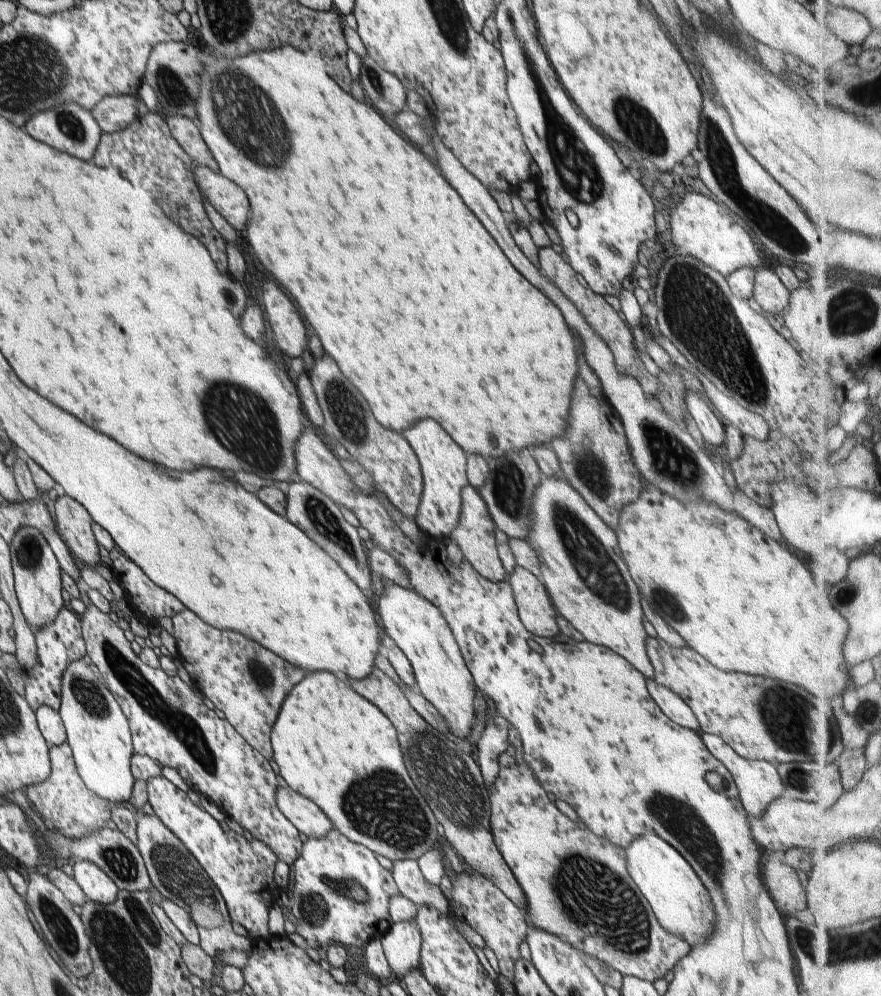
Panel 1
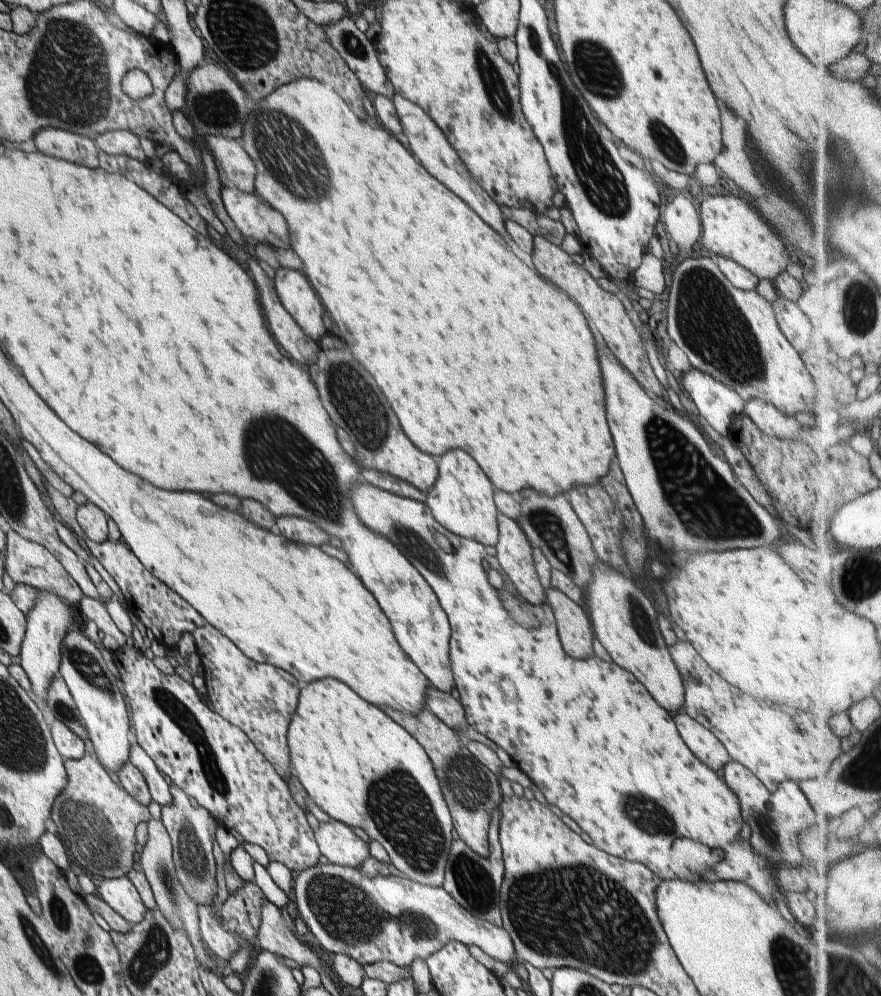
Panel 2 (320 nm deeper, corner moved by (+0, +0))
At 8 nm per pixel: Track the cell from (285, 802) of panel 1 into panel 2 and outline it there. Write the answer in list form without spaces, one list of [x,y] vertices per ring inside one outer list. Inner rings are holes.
[[[340,821],[320,823],[314,834],[321,854],[332,864],[358,869],[370,856],[369,844]]]

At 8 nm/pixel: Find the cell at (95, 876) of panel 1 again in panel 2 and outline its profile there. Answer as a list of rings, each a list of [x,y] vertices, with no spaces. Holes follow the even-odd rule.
[[[128,877],[104,879],[96,893],[132,925],[138,924],[146,914],[146,905]]]

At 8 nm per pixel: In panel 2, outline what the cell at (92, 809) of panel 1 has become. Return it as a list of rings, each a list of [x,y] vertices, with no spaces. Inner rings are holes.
[[[85,741],[86,752],[81,759],[65,759],[66,788],[56,797],[51,818],[58,828],[57,836],[70,852],[74,864],[80,865],[91,878],[126,877],[137,865],[135,830],[140,823],[151,819],[148,807],[116,785],[100,764],[90,741]]]

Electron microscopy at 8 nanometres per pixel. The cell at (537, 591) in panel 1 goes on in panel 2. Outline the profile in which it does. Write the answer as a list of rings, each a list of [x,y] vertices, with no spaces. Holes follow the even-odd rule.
[[[546,589],[545,595],[546,603],[554,611],[559,639],[565,653],[582,660],[594,657],[592,642],[595,632],[584,608],[558,589]]]

